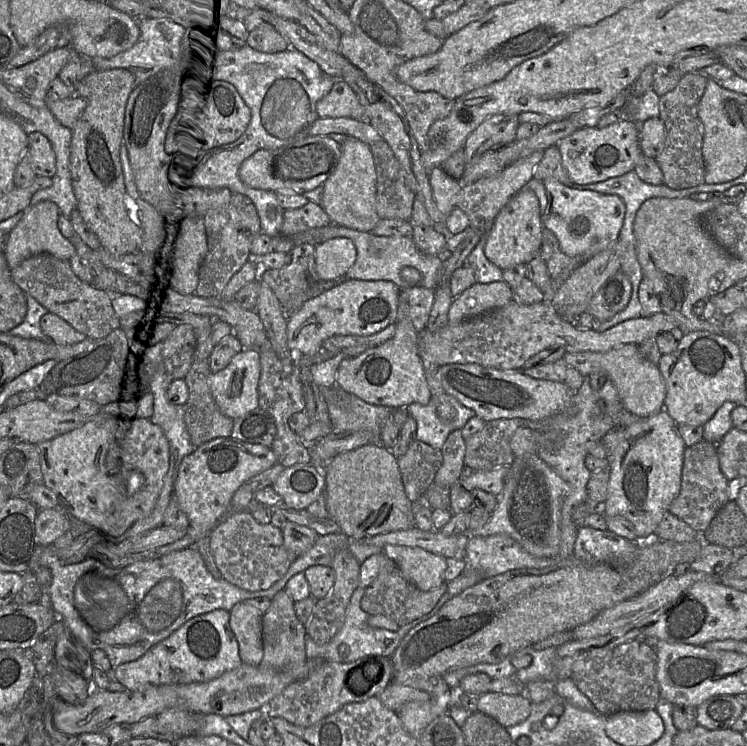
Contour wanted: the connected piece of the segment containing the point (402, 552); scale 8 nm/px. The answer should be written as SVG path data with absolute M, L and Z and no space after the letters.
M387 544L383 548L386 557L393 560L403 576L422 591L442 585L447 568L446 558L420 547Z

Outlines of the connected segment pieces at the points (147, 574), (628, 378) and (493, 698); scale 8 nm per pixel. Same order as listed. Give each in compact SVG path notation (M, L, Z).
M343 532L318 535L314 545L294 560L280 580L270 588L256 592L241 589L224 578L215 579L194 546L173 551L154 559L136 559L118 565L52 564L50 566L52 579L48 590L51 608L58 615L58 618L65 622L71 633L83 637L90 644L101 646L108 654L112 667L116 667L139 659L151 647L168 638L186 621L195 616L216 609L230 611L237 603L249 598L264 597L272 600L280 590L285 588L293 575L304 572L313 565L331 566L336 553L347 548L350 540L352 539Z
M624 344L605 352L566 352L562 361L583 376L604 372L614 384L624 408L638 417L647 417L664 409L667 391L665 381L658 366L645 358L637 344Z
M487 692L478 697L477 711L494 718L506 728L508 726L514 726L523 722L530 715L531 704L532 702L530 699L523 695Z

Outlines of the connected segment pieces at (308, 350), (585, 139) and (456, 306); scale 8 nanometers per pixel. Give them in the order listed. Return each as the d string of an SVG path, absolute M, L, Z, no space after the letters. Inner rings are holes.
M346 278L337 286L306 301L303 306L287 319L287 343L297 356L314 356L323 349L323 342L334 335L371 335L395 323L399 305L400 287L388 280L360 280Z
M627 118L608 127L582 127L561 139L557 146L564 170L574 183L585 185L602 182L634 170L641 155L639 124Z
M505 281L476 282L453 298L448 323L457 324L503 307L513 301L513 289Z

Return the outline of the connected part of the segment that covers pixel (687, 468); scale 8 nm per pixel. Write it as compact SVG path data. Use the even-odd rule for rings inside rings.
M702 440L685 448L680 492L668 509L699 533L703 533L709 527L718 511L729 501L730 480L720 470L716 445Z

